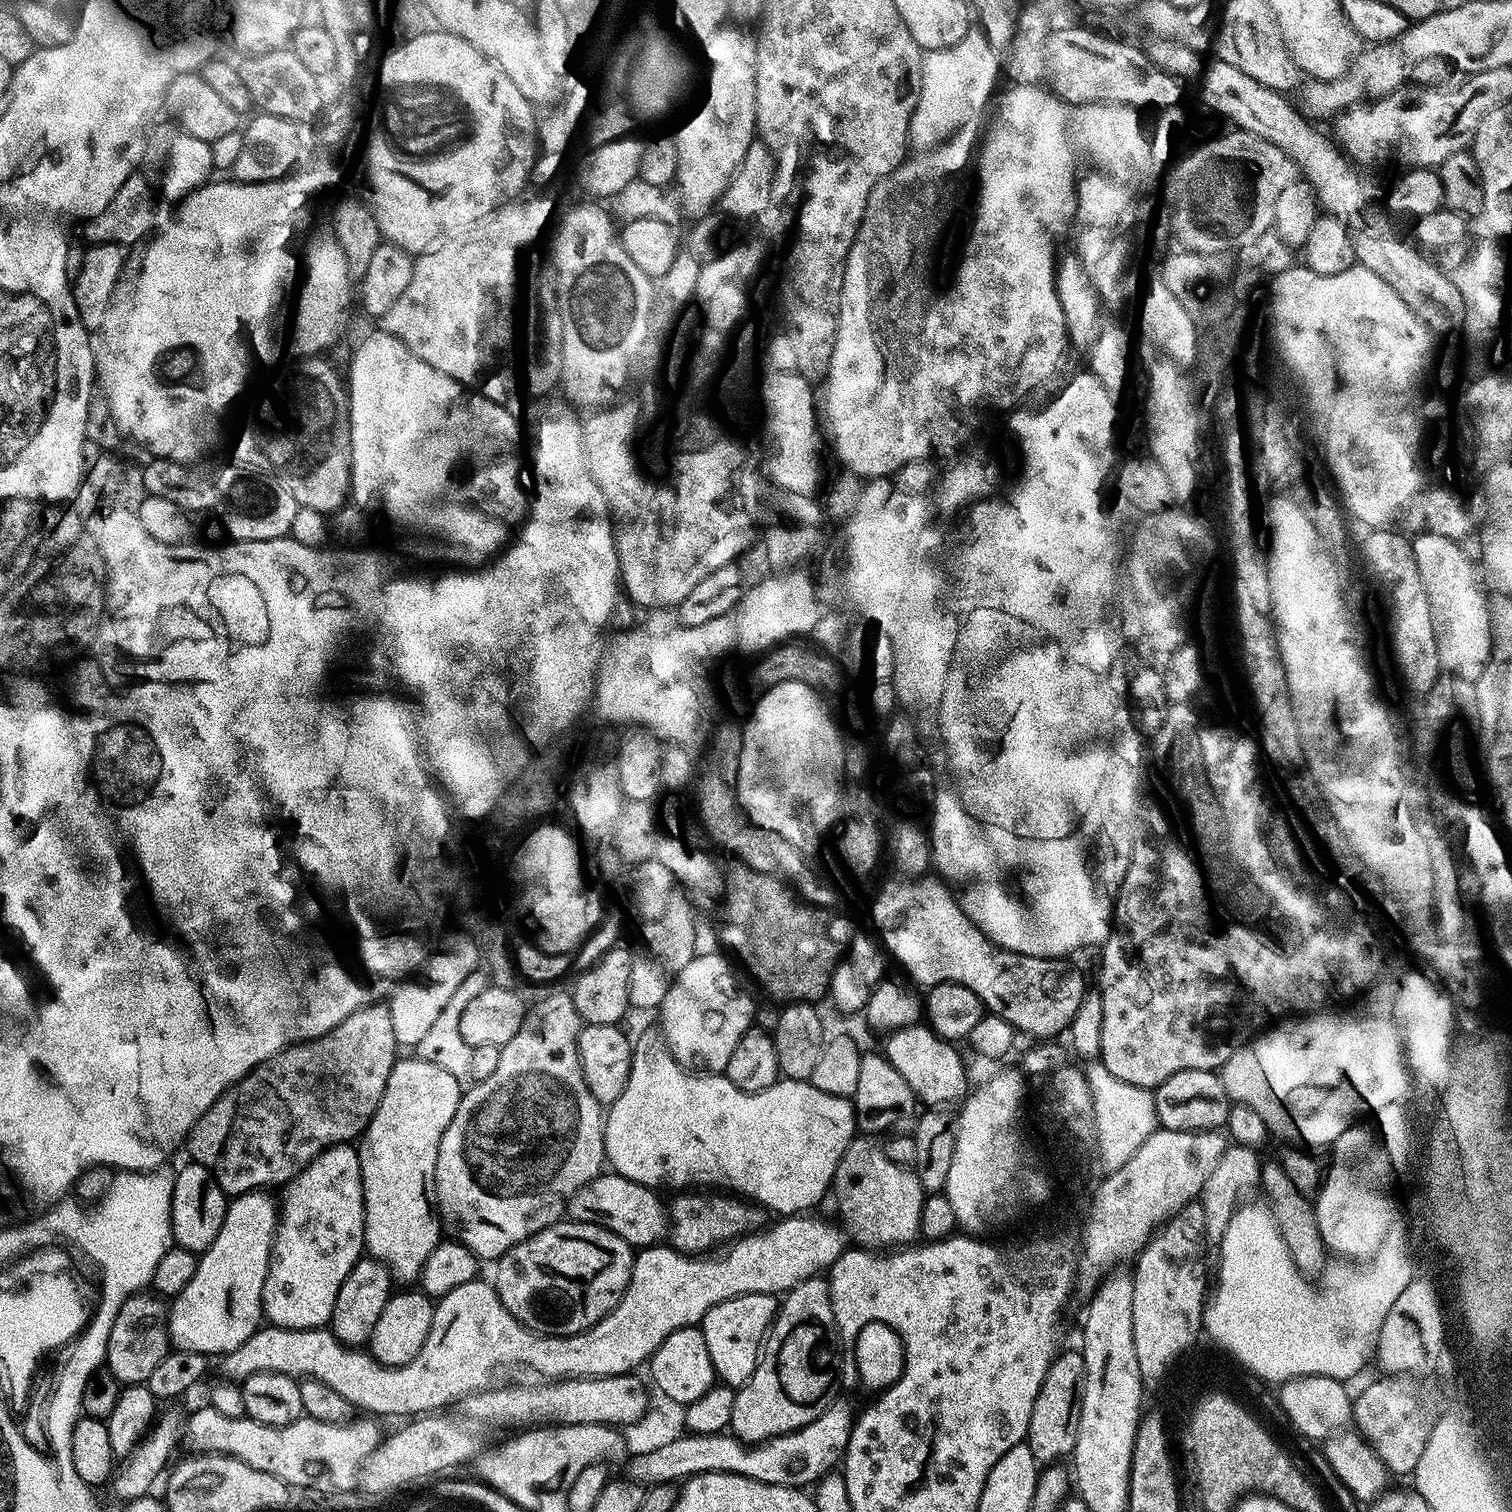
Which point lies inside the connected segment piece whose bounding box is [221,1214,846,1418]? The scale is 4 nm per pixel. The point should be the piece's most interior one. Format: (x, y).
(475, 1345)

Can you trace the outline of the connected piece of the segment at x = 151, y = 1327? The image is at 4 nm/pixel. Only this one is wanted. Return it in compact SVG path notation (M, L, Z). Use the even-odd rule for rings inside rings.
M152 1294L144 1295L126 1297L110 1326L106 1370L122 1386L145 1383L154 1366L170 1351L165 1301Z

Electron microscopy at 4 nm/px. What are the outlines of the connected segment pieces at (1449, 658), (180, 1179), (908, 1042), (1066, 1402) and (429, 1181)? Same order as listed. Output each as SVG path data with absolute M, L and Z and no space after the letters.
M1421 532L1412 540L1414 562L1418 562L1418 575L1430 602L1430 622L1434 622L1441 669L1449 676L1475 682L1493 663L1494 612L1488 609L1488 596L1480 581L1481 569L1478 564L1476 569L1464 547L1459 540L1430 532Z
M188 1162L185 1168L180 1168L172 1176L172 1201L168 1207L170 1221L170 1236L175 1247L184 1248L188 1252L199 1254L205 1252L218 1238L218 1230L222 1230L224 1215L228 1209L229 1197L218 1186L218 1182L200 1164Z
M927 1027L900 1028L896 1032L887 1033L885 1040L888 1041L882 1049L884 1059L902 1076L921 1105L946 1106L942 1104L952 1104L956 1099L959 1101L969 1091L967 1078L958 1065L952 1064L952 1056L948 1053L949 1045L939 1036L932 1035Z
M1061 1351L1048 1369L1046 1378L1038 1390L1038 1398L1034 1398L1034 1410L1030 1410L1030 1426L1026 1442L1034 1454L1037 1465L1051 1466L1071 1457L1078 1442L1078 1418L1082 1414L1083 1393L1083 1355L1079 1351Z
M408 1058L408 1060L400 1060L389 1070L388 1076L386 1072L382 1091L376 1101L376 1109L372 1111L372 1115L368 1123L365 1124L362 1135L359 1137L360 1177L362 1178L362 1190L364 1191L364 1247L371 1259L379 1260L381 1264L385 1264L388 1267L388 1272L392 1276L393 1281L415 1281L419 1277L421 1269L424 1268L428 1255L436 1249L437 1244L441 1243L442 1235L440 1236L440 1228L442 1229L442 1221L437 1209L434 1207L436 1159L438 1158L440 1139L446 1130L446 1126L450 1126L450 1118L454 1118L454 1110L458 1106L461 1095L462 1085L452 1077L451 1071L443 1063L435 1062L433 1059Z

